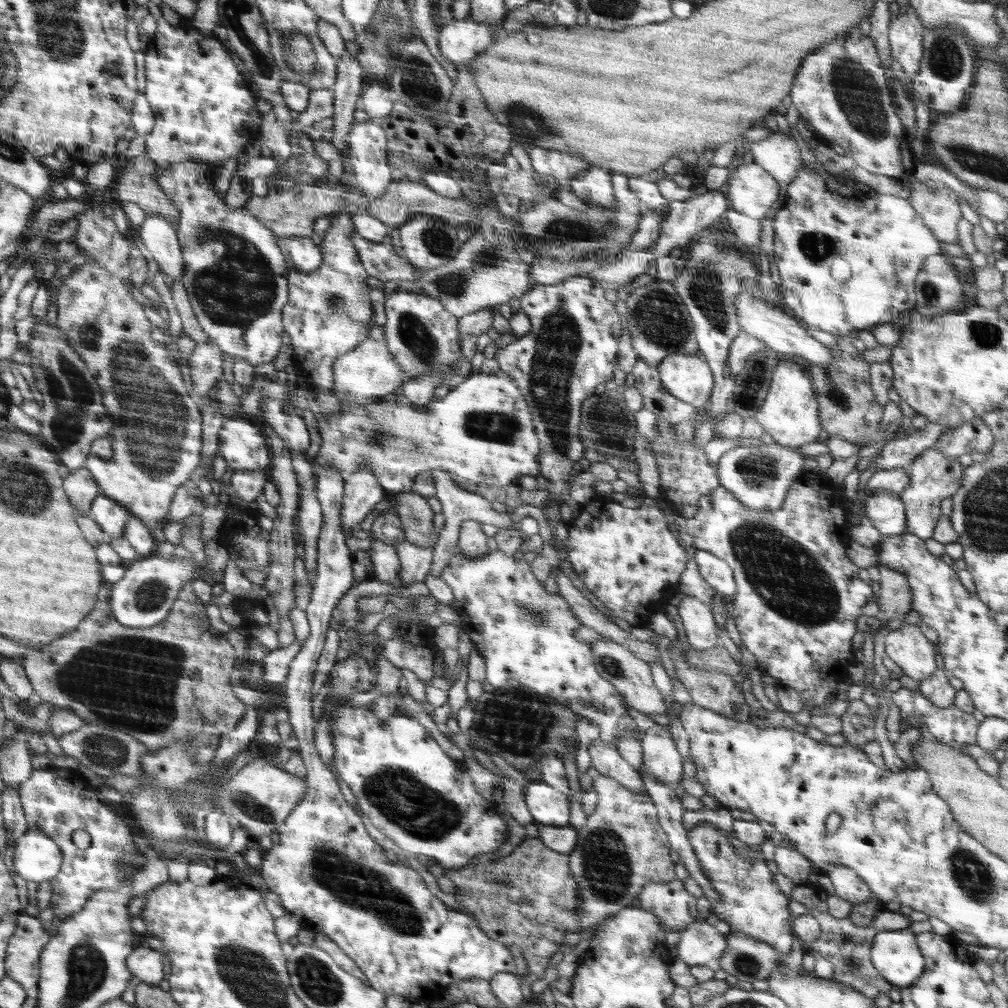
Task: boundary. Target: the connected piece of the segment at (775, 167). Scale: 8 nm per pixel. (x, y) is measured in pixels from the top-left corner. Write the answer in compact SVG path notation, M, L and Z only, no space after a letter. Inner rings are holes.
M780 132L756 142L748 148L753 162L769 172L776 182L790 184L795 180L797 170L802 167L801 152L795 140L789 140Z

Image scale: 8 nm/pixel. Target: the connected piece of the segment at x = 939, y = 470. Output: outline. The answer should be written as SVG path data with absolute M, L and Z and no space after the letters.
M927 448L918 458L905 468L909 474L909 485L901 492L899 497L905 506L907 518L905 532L914 534L926 540L932 538L936 523L942 516L940 502L950 498L960 486L960 479L965 466L956 461L956 458L944 456L937 448Z

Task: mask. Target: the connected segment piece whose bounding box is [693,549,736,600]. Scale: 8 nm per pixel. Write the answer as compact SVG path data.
M699 549L693 554L704 581L707 581L715 592L726 599L733 598L736 593L736 584L733 571L728 564L717 556Z

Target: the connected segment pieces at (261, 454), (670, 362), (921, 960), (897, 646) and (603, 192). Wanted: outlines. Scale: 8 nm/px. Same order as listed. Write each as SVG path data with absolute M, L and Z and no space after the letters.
M247 416L226 418L218 440L217 452L233 472L262 471L272 465L266 436Z
M675 353L656 367L662 386L670 394L701 412L706 409L714 386L713 374L706 360L696 355Z
M910 928L877 932L870 956L876 970L891 985L909 987L924 972L925 958Z
M903 624L885 638L886 656L914 680L926 680L937 669L932 643L915 625Z
M598 166L588 167L583 173L569 180L571 191L592 206L612 210L615 196L611 181L612 172Z

